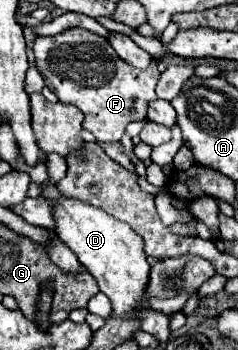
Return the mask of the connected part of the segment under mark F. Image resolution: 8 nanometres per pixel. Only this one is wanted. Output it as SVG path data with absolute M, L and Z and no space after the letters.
M67 29L59 35L37 37L33 53L45 85L61 103L71 103L83 111L83 127L89 129L99 143L117 143L123 137L127 123L143 121L147 117L147 103L157 99L157 63L145 71L131 69L131 65L117 57L105 37L91 31Z

